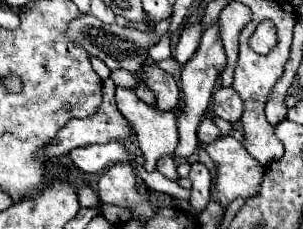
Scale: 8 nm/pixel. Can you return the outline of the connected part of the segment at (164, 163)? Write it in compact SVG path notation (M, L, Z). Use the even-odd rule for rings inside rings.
M161 157L159 161L157 161L157 171L159 173L163 173L167 179L173 179L173 181L177 181L179 179L179 175L177 175L177 171L175 171L175 161L173 161L173 157Z

